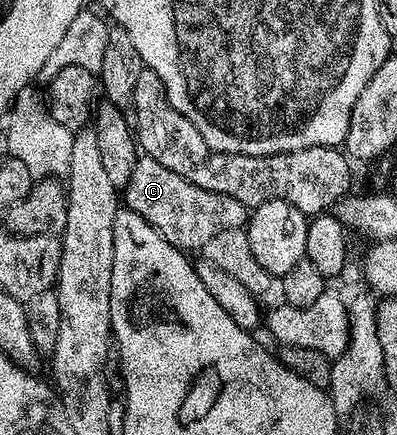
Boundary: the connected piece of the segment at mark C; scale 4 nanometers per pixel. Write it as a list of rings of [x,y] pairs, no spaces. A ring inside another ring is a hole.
[[[145,154],[137,158],[128,186],[123,188],[122,203],[127,210],[138,213],[138,217],[158,229],[170,245],[185,253],[199,252],[206,241],[211,241],[225,229],[244,227],[250,214],[242,201],[234,201],[234,197],[226,197],[222,193],[210,193],[210,189],[198,189],[198,185],[186,181],[186,177],[170,173],[166,165],[158,165],[154,157]]]

